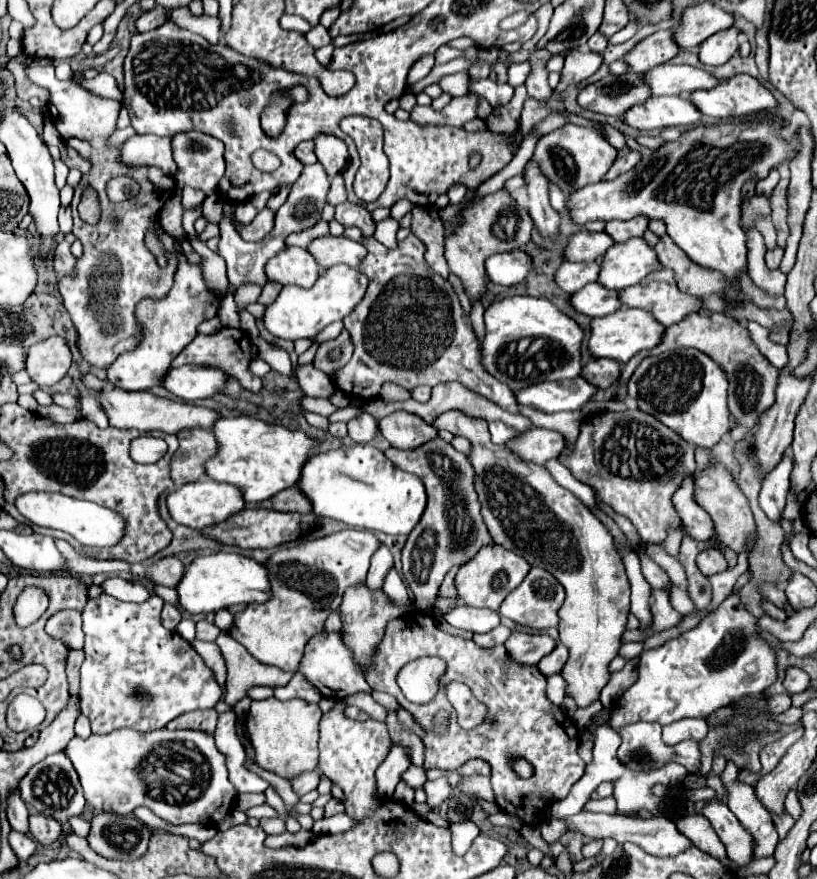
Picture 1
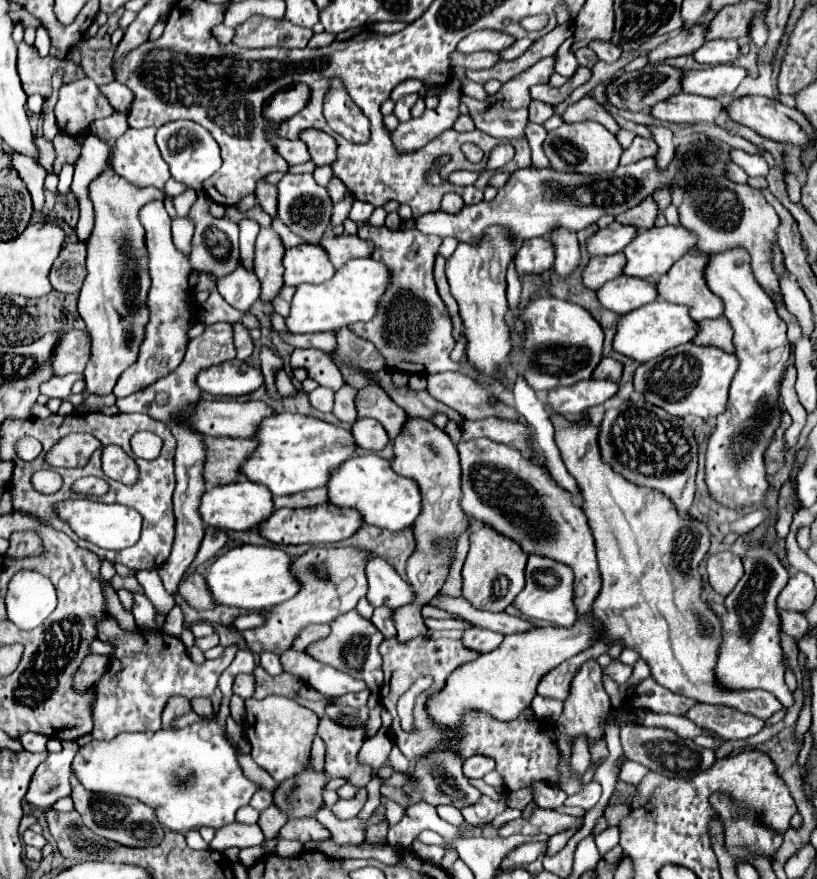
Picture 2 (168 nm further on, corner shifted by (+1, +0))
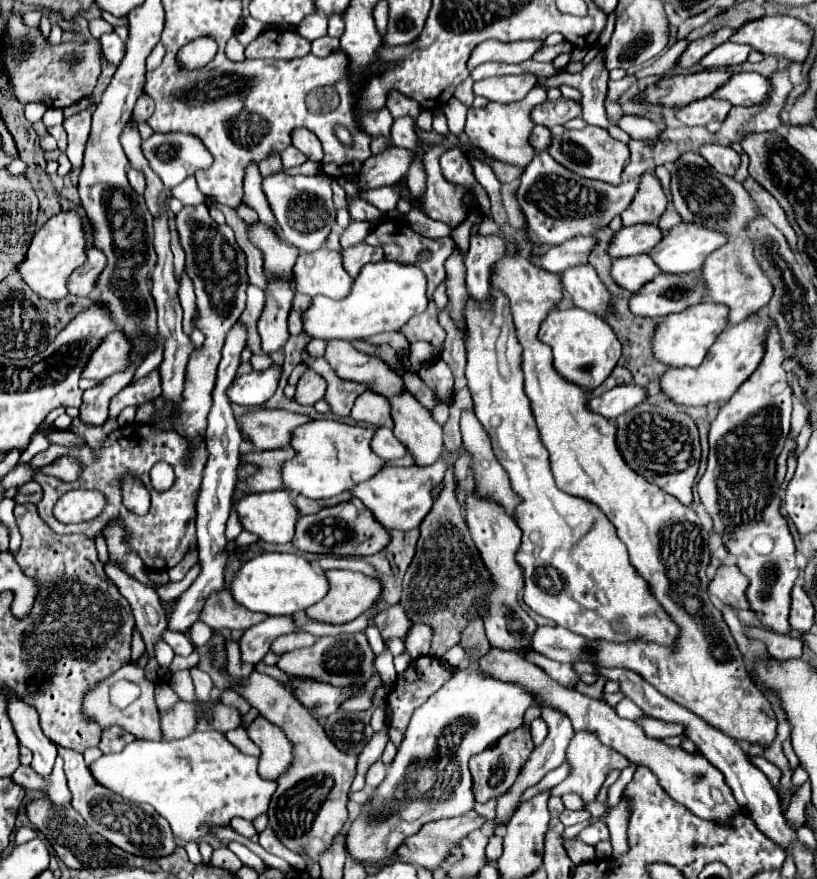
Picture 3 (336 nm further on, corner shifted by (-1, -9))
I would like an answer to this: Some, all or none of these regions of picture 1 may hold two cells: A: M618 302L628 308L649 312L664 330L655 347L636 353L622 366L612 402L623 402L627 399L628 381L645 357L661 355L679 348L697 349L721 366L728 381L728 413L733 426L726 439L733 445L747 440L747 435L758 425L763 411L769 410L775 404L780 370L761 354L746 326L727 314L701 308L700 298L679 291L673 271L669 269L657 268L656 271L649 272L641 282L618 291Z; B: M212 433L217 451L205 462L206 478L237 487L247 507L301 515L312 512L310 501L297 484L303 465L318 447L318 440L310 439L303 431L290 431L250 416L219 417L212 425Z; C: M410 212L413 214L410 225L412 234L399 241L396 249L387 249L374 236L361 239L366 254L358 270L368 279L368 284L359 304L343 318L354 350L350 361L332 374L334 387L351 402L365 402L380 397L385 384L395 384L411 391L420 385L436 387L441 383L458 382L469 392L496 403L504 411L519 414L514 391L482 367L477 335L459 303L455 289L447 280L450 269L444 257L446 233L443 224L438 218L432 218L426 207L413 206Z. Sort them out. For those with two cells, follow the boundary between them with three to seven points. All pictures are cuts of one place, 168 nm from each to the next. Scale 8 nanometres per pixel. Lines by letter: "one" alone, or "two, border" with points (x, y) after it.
A: two, border (701, 309), (688, 312), (680, 320), (664, 328)
B: two, border (296, 485), (286, 486), (255, 505)
C: two, border (411, 234), (414, 234), (423, 245), (424, 260), (433, 270), (446, 278)

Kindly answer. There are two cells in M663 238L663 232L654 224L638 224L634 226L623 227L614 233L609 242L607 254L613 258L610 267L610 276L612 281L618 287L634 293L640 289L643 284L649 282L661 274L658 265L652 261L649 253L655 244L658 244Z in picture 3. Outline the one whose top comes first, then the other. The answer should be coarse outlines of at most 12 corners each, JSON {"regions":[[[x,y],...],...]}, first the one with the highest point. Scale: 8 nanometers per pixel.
{"regions":[[[658,225],[623,227],[611,238],[613,259],[649,254],[662,238]],[[649,254],[615,258],[612,281],[630,293],[660,274]]]}

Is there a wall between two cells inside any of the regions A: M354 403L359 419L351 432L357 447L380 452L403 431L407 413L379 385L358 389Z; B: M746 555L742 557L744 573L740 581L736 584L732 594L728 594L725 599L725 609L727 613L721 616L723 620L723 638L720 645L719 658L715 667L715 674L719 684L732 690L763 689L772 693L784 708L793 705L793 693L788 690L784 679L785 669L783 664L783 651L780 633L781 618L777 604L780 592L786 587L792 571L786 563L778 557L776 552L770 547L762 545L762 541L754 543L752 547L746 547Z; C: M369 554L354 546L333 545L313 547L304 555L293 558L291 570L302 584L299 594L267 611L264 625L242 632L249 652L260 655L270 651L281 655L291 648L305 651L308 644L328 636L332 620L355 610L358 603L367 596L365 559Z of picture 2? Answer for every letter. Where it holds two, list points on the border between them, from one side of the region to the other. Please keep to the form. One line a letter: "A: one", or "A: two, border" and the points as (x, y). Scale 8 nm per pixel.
A: two, border (359, 418), (375, 418), (391, 440)
B: one
C: two, border (328, 624), (308, 624), (293, 639), (291, 642), (292, 647)

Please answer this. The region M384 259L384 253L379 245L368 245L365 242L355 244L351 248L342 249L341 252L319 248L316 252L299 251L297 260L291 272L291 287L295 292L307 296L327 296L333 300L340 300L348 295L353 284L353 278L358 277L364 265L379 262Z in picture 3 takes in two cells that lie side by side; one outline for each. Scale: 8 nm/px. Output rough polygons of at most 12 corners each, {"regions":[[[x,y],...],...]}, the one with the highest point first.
{"regions":[[[366,241],[342,249],[343,267],[352,279],[364,265],[384,259],[382,248]],[[299,251],[291,287],[340,300],[353,279],[341,252]]]}

